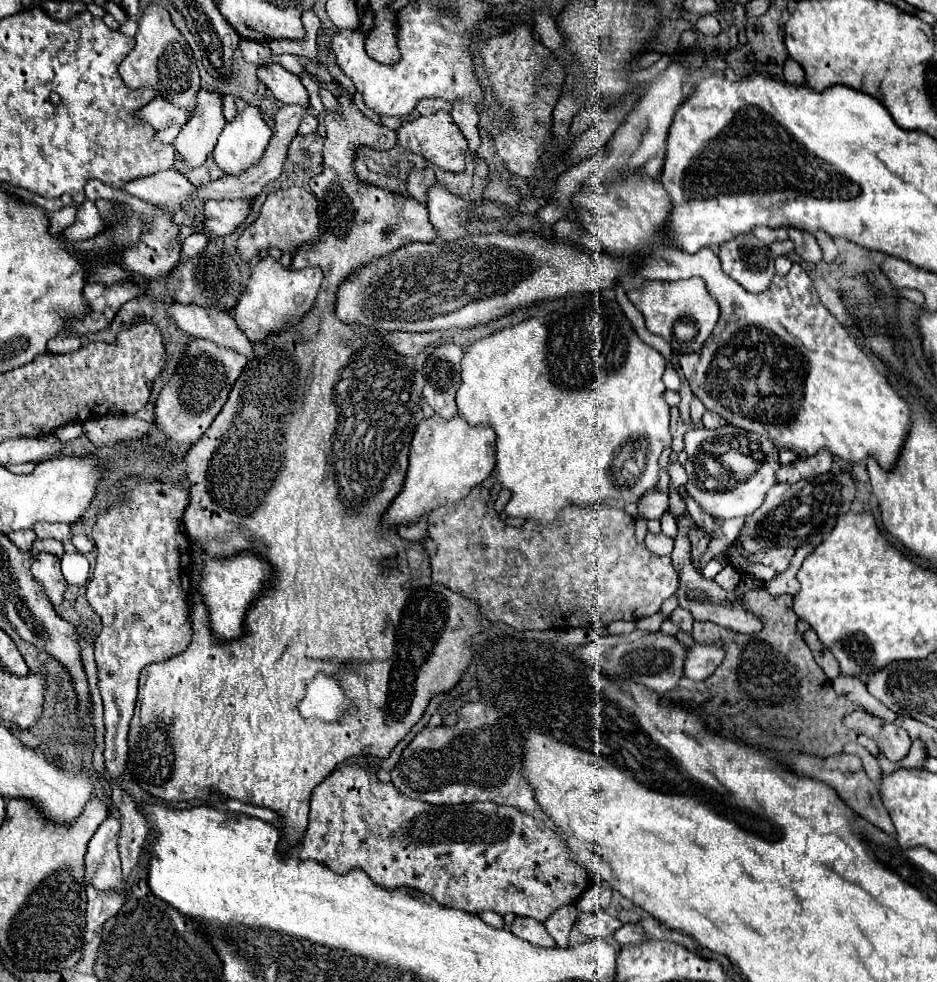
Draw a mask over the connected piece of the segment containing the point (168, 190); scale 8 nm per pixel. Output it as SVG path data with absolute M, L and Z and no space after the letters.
M175 168L131 180L123 186L123 190L145 202L151 202L157 206L165 204L167 208L173 208L173 212L181 210L193 216L197 224L203 224L203 202L199 198L197 202L187 202L189 196L195 194L195 186Z

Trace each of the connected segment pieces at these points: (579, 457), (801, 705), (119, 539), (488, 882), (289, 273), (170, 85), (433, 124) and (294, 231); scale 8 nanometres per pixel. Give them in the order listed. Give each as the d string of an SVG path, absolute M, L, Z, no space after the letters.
M589 296L589 300L583 306L573 308L561 308L557 310L559 318L555 326L549 322L529 318L519 322L517 326L503 328L487 338L477 340L469 350L463 354L461 360L461 388L457 390L457 406L459 414L469 420L469 424L491 424L497 432L497 468L495 474L499 478L499 484L503 488L509 488L513 492L513 498L505 506L505 512L509 516L523 516L533 518L541 524L549 524L557 518L559 510L575 504L575 506L593 506L593 504L609 504L615 508L625 508L631 502L639 502L641 494L649 488L653 488L659 482L659 456L665 448L671 446L671 434L669 434L669 406L663 398L665 384L663 384L663 372L667 368L667 360L651 346L647 346L635 332L633 324L627 320L621 306L611 304L609 296Z
M761 588L745 596L745 606L763 618L765 628L759 634L729 632L713 622L693 624L693 638L697 642L725 640L727 646L725 660L705 680L713 694L713 700L705 708L721 720L723 734L757 746L761 744L771 752L815 756L839 754L849 740L855 740L873 756L879 756L879 748L873 740L843 726L843 718L855 710L863 710L863 706L835 694L831 680L827 680L825 672L813 660L809 646L797 634L793 598L773 598Z
M139 480L137 488L123 488L123 496L125 500L119 506L99 512L97 524L93 528L97 562L87 584L87 600L103 622L103 630L95 638L93 646L99 668L99 692L105 708L105 766L111 776L111 798L121 812L119 854L123 862L123 880L127 882L131 870L139 864L139 856L149 834L145 816L131 794L119 784L127 764L127 732L137 700L137 680L147 664L169 660L171 656L185 652L191 642L191 626L187 624L189 610L185 608L189 596L189 538L183 526L183 512L189 504L189 492L183 486L165 486L165 482Z
M359 766L337 768L321 784L317 784L317 788L313 788L311 800L309 800L309 826L307 826L307 832L305 832L303 842L299 846L297 858L299 860L303 858L303 860L321 862L321 864L325 864L329 870L333 870L337 874L347 874L353 868L361 868L381 888L387 888L387 890L413 888L413 890L429 894L433 900L437 900L441 906L447 906L447 908L459 908L459 910L473 912L473 914L479 914L483 910L491 910L491 912L497 912L501 916L505 916L507 912L513 912L515 916L529 916L529 918L535 918L539 922L545 922L557 908L575 904L579 900L579 896L587 890L587 886L591 884L589 872L585 868L581 868L579 864L575 864L569 858L569 850L567 850L565 842L551 830L551 826L549 826L547 820L535 818L531 814L519 812L517 808L501 806L501 804L495 804L495 802L471 802L471 804L455 804L455 806L433 806L433 804L427 804L423 800L411 800L411 798L403 796L401 792L397 792L391 782L383 784L375 774L365 772Z
M263 256L251 270L251 278L245 286L245 292L241 294L233 318L237 326L247 334L251 342L261 342L269 338L271 334L283 332L285 328L293 326L315 302L319 286L321 286L321 268L303 268L303 270L291 270L289 266L283 266L273 256Z
M149 4L139 18L135 48L119 64L119 74L129 88L151 86L157 96L173 100L179 106L195 106L199 92L199 68L183 34L175 28L171 14L161 4Z
M437 112L433 116L421 116L419 120L405 122L397 130L397 144L413 154L423 156L425 160L433 162L435 166L447 170L447 172L463 172L465 170L465 152L467 152L467 140L463 138L459 126L453 122L449 112Z
M287 188L287 190L275 190L267 196L259 218L249 224L239 242L237 242L237 254L243 260L251 260L255 254L263 254L269 248L279 250L291 250L295 252L297 246L309 244L319 238L319 220L317 220L317 199L314 194L307 192L305 188Z

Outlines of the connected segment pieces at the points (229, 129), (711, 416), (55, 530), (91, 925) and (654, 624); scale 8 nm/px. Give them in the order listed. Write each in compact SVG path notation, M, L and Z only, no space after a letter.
M247 104L241 112L235 114L235 118L231 122L225 124L225 128L217 140L217 146L213 150L215 162L225 172L225 176L237 176L243 170L247 170L251 164L261 160L269 138L271 138L271 128L263 120L261 106L259 104Z
M705 410L705 412L703 412L703 424L705 424L705 428L713 430L713 428L721 428L721 426L725 426L727 422L725 422L725 418L721 418L717 412L709 412L709 410Z
M35 524L35 534L39 540L43 538L65 540L71 534L71 526L69 524Z
M87 886L87 914L85 914L85 928L91 932L99 932L103 922L119 912L119 908L127 900L125 892L97 892L97 888Z
M657 612L649 617L641 618L637 621L637 628L657 632L664 621L664 617Z

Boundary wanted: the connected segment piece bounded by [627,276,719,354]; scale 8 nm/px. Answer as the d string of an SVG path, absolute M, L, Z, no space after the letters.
M689 278L689 280L677 280L677 282L659 282L659 280L643 280L643 284L639 288L633 288L627 292L629 300L635 304L635 308L645 316L645 324L647 324L647 330L653 332L653 334L659 334L663 336L665 340L673 340L673 326L675 322L679 322L681 316L689 316L695 320L695 326L697 326L697 344L687 344L681 346L681 344L671 344L671 346L677 346L673 350L677 350L679 354L685 354L685 352L697 352L701 350L701 346L705 344L705 340L709 338L709 334L713 332L717 320L719 320L719 308L717 308L717 300L713 300L713 296L709 296L709 290L705 288L705 282L701 278Z

